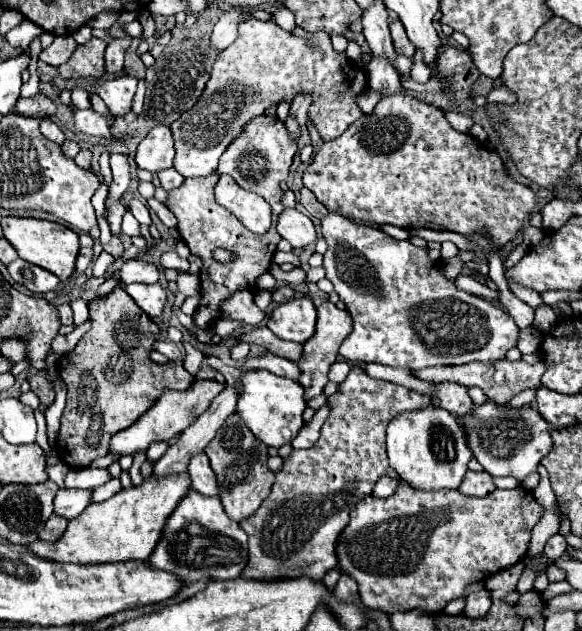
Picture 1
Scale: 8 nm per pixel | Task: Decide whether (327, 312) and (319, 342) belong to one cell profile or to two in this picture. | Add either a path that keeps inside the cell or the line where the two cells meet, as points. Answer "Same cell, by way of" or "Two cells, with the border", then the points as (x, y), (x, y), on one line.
Same cell, by way of (322, 327)

